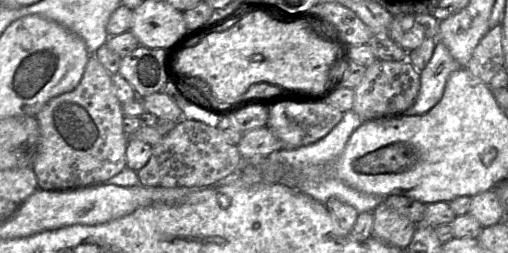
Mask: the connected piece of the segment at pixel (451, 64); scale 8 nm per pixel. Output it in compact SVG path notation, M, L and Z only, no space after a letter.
M440 41L434 53L420 72L420 90L415 103L403 115L423 115L434 108L442 99L449 76L462 68L449 49Z

